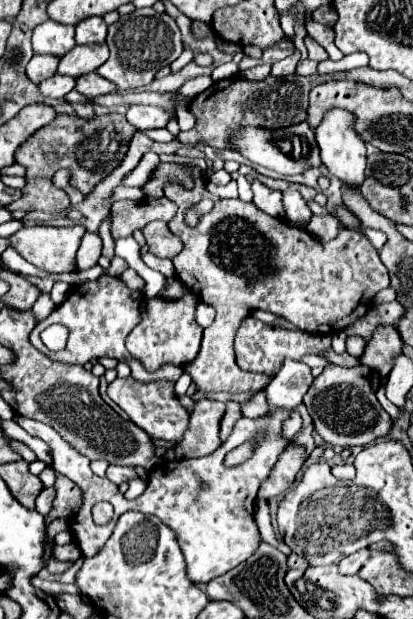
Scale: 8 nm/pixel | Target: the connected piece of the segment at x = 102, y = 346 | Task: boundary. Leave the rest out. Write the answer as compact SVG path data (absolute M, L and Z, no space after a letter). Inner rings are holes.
M100 276L98 280L90 280L90 282L80 282L76 286L72 286L72 292L68 294L68 298L44 320L38 322L36 328L30 334L30 342L36 350L40 350L42 354L54 358L54 362L66 362L66 364L86 364L92 362L94 358L102 358L102 356L110 356L116 358L120 362L126 362L132 368L132 376L138 382L156 382L156 380L168 380L176 382L184 370L180 366L164 366L158 372L146 372L144 366L130 356L130 352L126 350L124 342L126 336L130 334L130 330L140 322L140 304L142 304L142 292L130 290L120 278L116 276ZM50 324L64 324L70 332L66 348L54 352L48 350L40 338L40 332L44 328L48 328Z

